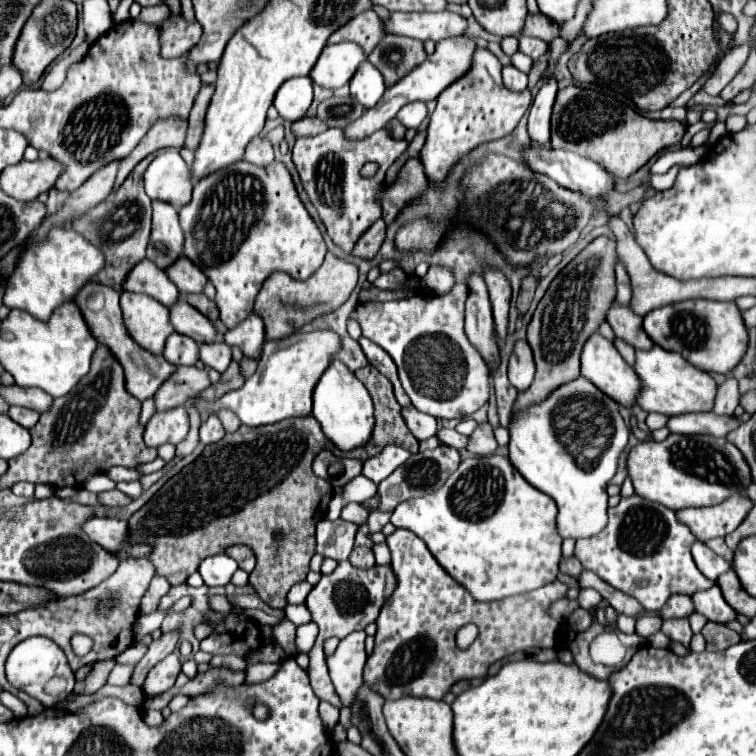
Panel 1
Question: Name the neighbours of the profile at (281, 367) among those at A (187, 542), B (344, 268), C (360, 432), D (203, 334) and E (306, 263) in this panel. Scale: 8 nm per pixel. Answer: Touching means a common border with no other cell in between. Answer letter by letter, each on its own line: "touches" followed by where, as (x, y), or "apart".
A: touches (275, 422)
B: touches (281, 338)
C: touches (317, 382)
D: apart
E: apart

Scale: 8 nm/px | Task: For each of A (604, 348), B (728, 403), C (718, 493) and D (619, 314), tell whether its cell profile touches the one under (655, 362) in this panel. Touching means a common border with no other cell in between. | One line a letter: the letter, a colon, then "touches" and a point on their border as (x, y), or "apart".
A: touches (640, 384)
B: touches (714, 396)
C: apart
D: touches (644, 349)

